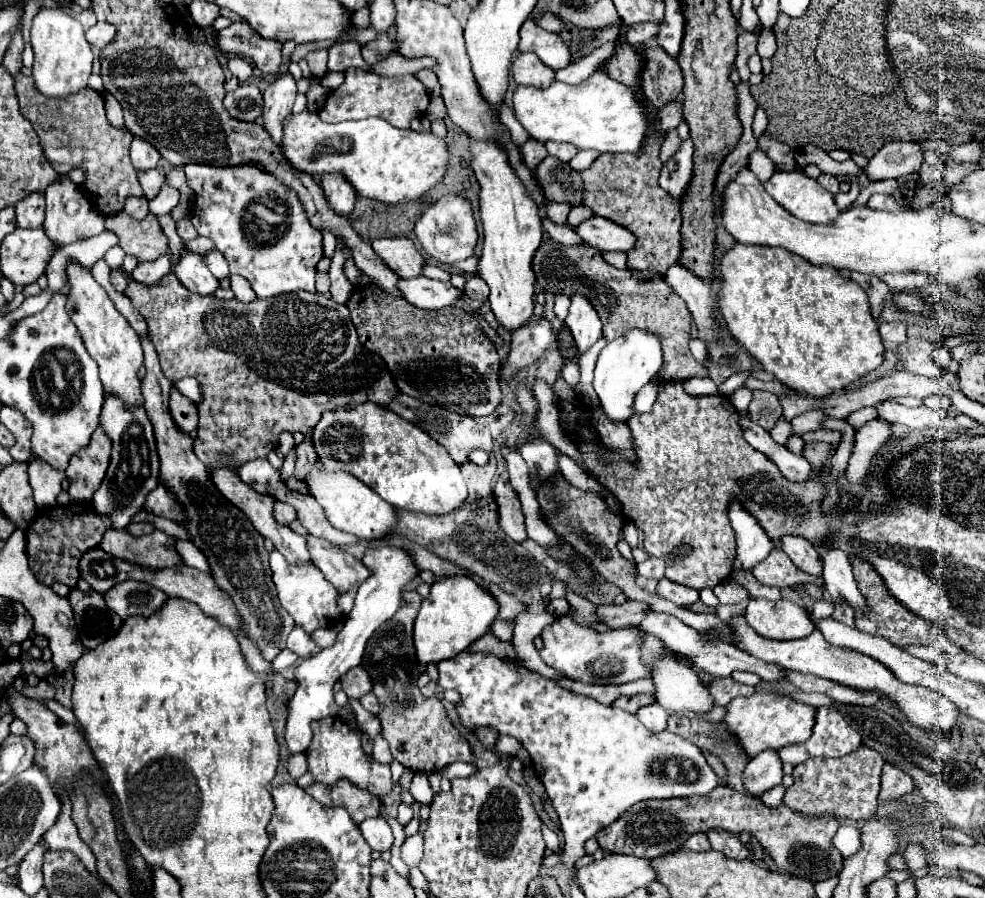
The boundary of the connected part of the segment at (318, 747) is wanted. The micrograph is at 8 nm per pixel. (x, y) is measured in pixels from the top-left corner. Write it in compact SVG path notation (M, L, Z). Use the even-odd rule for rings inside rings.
M324 718L320 722L312 722L314 738L306 750L308 758L308 772L314 776L316 782L322 784L336 784L338 780L346 778L352 780L352 784L360 788L368 788L372 794L386 796L392 790L392 774L390 768L384 764L378 764L376 760L366 760L366 754L360 746L360 738L348 730L346 722L340 718Z

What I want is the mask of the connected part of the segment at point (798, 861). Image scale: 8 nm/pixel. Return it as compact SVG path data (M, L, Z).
M720 784L706 796L638 802L636 806L626 810L612 826L600 830L596 838L602 850L616 854L634 854L640 858L656 858L678 852L694 832L708 832L716 828L728 830L732 834L748 832L762 844L762 848L772 856L780 870L798 878L820 882L838 876L842 870L842 854L832 846L832 838L838 826L838 820L832 816L798 818L798 814L788 810L788 806L772 810L764 806L760 798L736 792L730 786Z

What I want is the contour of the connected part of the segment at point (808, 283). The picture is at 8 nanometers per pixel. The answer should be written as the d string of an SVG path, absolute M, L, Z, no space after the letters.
M736 244L734 248L730 248L722 260L718 262L716 266L716 272L722 276L722 290L718 294L718 310L720 310L720 316L728 328L728 332L732 334L732 338L736 342L740 342L742 348L746 348L760 364L766 372L774 374L776 380L780 380L784 386L792 388L792 390L798 390L798 392L804 392L808 396L816 396L816 398L822 398L822 396L828 396L832 392L842 392L850 386L850 382L854 382L856 378L872 372L874 368L878 368L882 364L882 354L884 354L884 344L882 344L882 338L878 334L878 326L870 314L870 304L868 304L868 296L864 294L864 290L852 282L850 278L844 278L840 276L840 272L836 268L830 268L830 266L814 266L810 262L804 262L804 258L796 258L796 254L788 254L788 250L776 250L772 246L746 246L746 244Z

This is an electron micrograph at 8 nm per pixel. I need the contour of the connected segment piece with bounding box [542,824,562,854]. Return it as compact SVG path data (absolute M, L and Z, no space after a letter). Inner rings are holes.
M542 824L542 834L546 843L546 847L553 851L555 854L560 854L562 848L560 847L560 840L557 834L545 824Z

